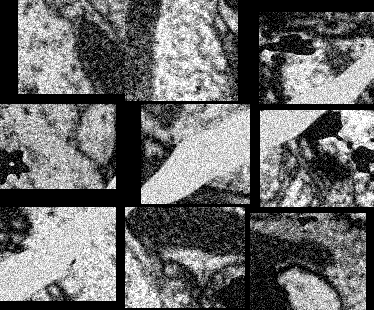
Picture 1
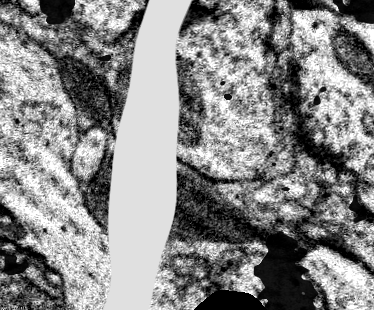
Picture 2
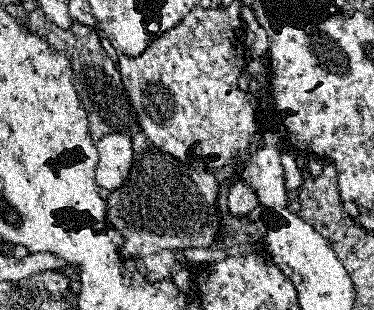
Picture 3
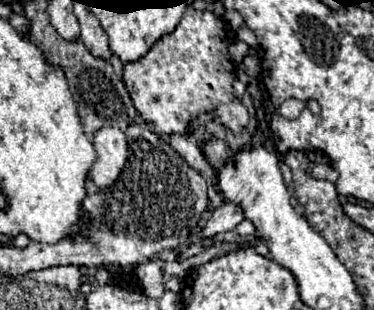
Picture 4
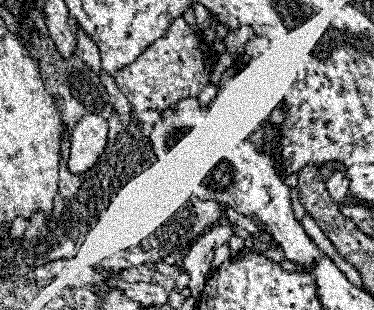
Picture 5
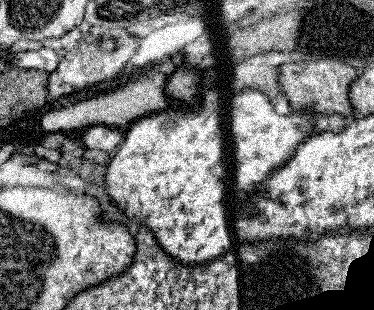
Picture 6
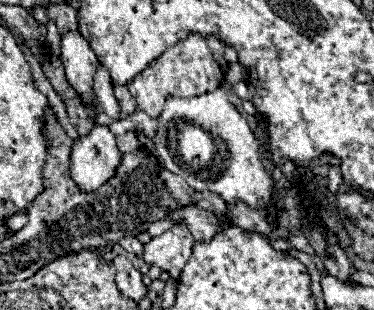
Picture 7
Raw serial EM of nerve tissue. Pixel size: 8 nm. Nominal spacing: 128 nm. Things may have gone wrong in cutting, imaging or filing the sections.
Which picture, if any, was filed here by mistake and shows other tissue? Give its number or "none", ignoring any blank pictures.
6

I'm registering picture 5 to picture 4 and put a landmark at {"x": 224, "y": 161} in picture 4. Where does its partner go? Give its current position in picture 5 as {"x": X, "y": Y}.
{"x": 231, "y": 175}

